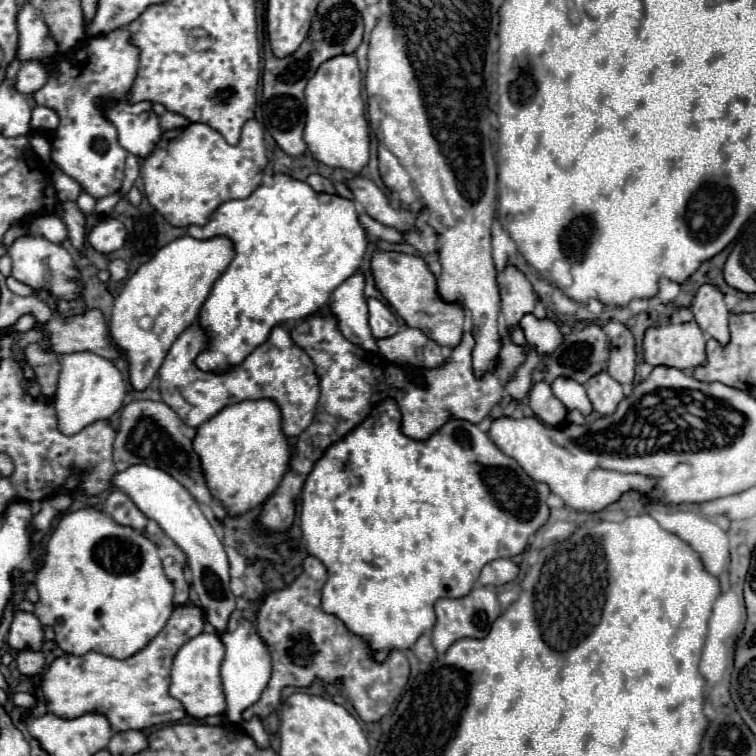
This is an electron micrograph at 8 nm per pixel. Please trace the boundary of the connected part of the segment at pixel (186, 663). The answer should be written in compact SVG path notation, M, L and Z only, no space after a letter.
M216 632L198 634L196 638L188 640L174 656L172 674L170 674L170 678L172 678L170 694L184 704L184 708L190 716L206 718L206 716L224 714L226 700L224 700L224 692L222 692L222 682L220 682L222 658L224 658L224 644Z

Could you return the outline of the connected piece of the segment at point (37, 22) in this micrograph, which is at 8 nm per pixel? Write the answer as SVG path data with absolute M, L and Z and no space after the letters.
M26 2L16 18L18 24L18 60L42 60L58 52L56 40L50 36L50 28L36 14L36 8Z

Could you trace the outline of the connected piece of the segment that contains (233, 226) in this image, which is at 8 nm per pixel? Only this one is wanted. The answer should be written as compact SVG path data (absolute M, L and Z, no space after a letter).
M274 174L272 184L260 184L248 198L224 202L206 226L188 226L186 230L194 238L214 238L222 234L232 238L236 248L234 260L216 280L200 312L200 326L210 336L210 344L196 358L198 368L206 372L222 372L232 364L240 364L268 338L274 326L306 318L320 306L328 304L332 290L342 284L342 280L350 278L364 258L368 232L358 222L358 216L360 214L352 200L338 194L316 192L310 184L286 174Z

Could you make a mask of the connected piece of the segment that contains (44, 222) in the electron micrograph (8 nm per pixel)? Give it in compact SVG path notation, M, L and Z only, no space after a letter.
M48 214L48 216L36 218L36 220L32 222L32 226L30 226L30 232L32 232L32 234L40 234L40 236L48 238L50 242L56 242L56 244L60 244L60 242L66 240L66 236L68 236L62 218L56 216L56 214Z

